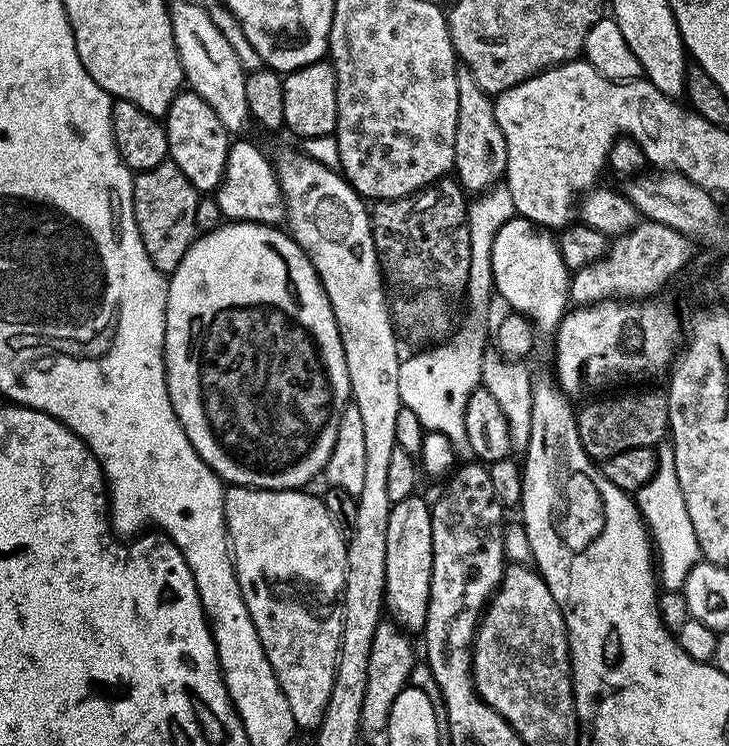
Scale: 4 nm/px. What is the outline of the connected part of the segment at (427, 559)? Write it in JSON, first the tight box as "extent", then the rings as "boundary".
{"extent":[386,494,432,633],"boundary":[[[420,494],[391,505],[386,535],[386,608],[401,629],[409,633],[425,631],[428,623],[428,595],[432,581],[432,509]]]}

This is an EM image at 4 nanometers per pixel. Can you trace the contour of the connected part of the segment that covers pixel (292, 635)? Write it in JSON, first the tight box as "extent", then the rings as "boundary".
{"extent":[224,486,347,730],"boundary":[[[232,486],[224,494],[224,521],[228,527],[232,563],[236,565],[238,586],[242,590],[242,598],[246,602],[246,610],[250,610],[250,618],[254,622],[254,630],[258,630],[258,638],[266,650],[266,658],[274,670],[274,678],[278,678],[278,686],[282,686],[282,694],[286,694],[286,702],[290,702],[292,717],[297,729],[311,728],[316,730],[323,722],[323,714],[330,702],[330,694],[336,676],[336,663],[339,661],[340,639],[342,638],[344,613],[342,611],[341,593],[344,591],[344,579],[347,572],[347,548],[341,529],[334,526],[330,514],[326,514],[326,506],[319,495],[311,496],[308,490],[297,489],[262,489]]]}

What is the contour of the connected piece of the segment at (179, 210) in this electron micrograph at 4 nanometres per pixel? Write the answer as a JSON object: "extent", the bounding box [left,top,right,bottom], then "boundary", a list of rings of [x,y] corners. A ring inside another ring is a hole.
{"extent":[132,162,198,274],"boundary":[[[165,162],[135,173],[132,182],[134,218],[148,256],[159,272],[171,274],[198,235],[196,187],[176,164]]]}

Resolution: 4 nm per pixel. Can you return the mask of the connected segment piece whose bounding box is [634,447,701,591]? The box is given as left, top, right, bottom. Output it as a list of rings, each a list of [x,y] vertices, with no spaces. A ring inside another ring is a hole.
[[[661,447],[658,452],[656,474],[635,491],[636,508],[641,512],[650,529],[653,547],[656,553],[656,565],[659,585],[665,591],[681,591],[685,578],[692,567],[701,559],[697,534],[692,520],[684,508],[684,496],[680,493],[680,483],[676,473],[676,453],[671,447]]]

